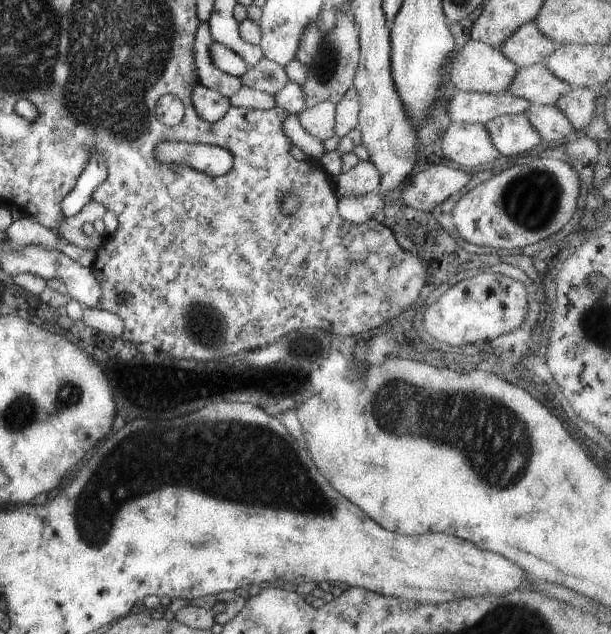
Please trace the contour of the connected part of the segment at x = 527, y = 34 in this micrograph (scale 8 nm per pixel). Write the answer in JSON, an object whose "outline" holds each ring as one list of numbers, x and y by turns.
{"outline":[[534,21,522,23,498,50,517,67,543,62,558,47,558,43,542,35]]}

